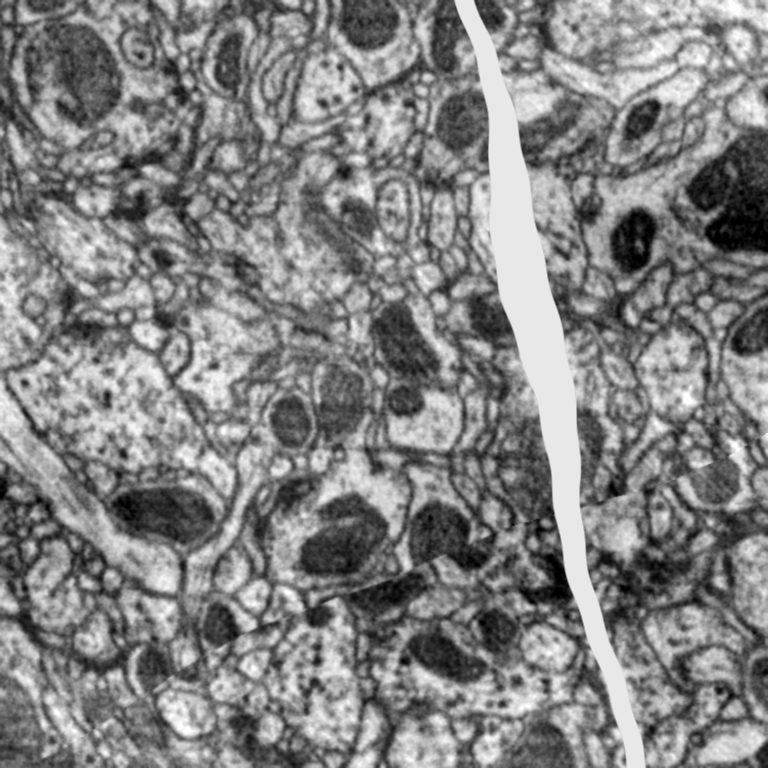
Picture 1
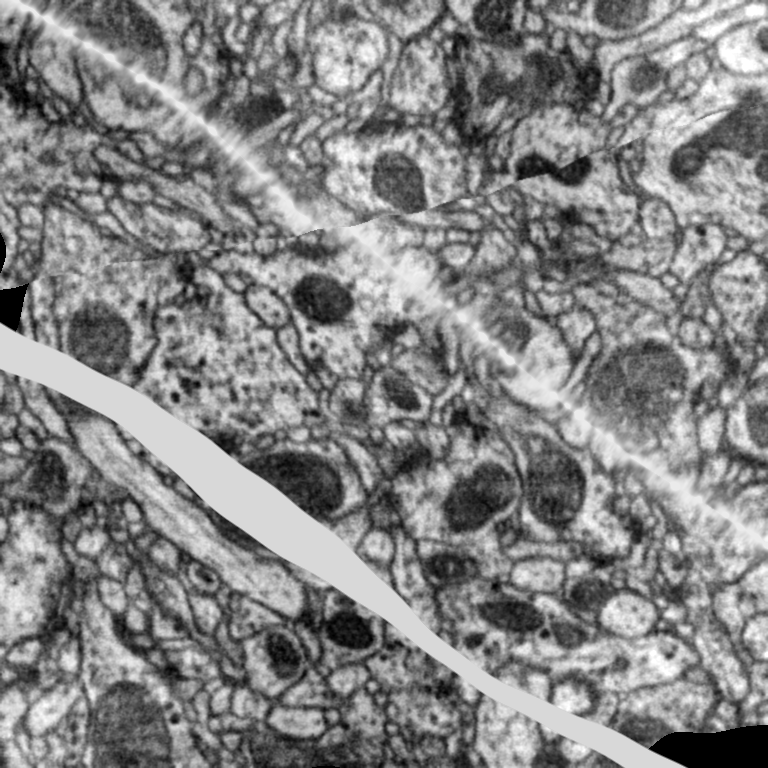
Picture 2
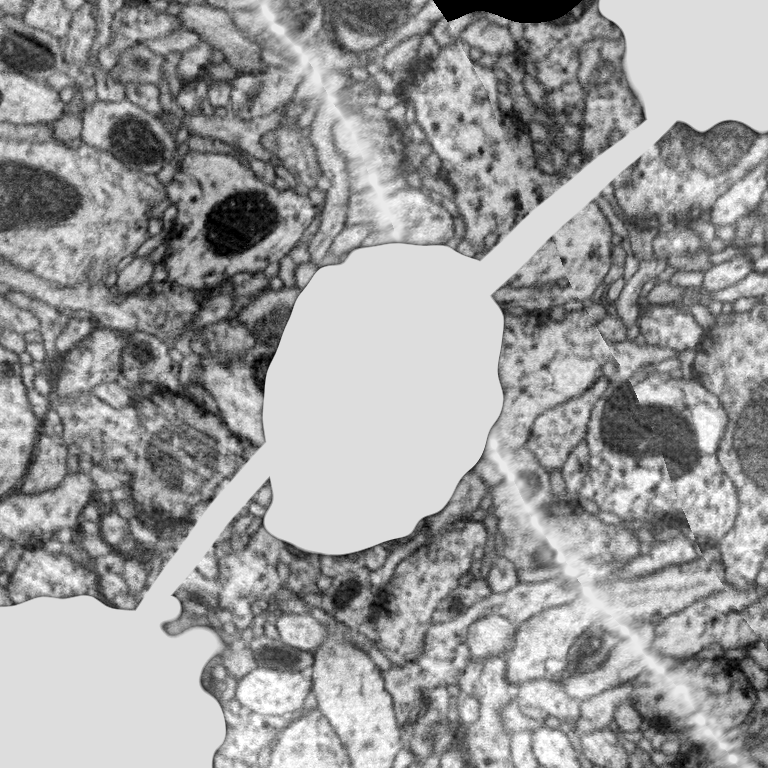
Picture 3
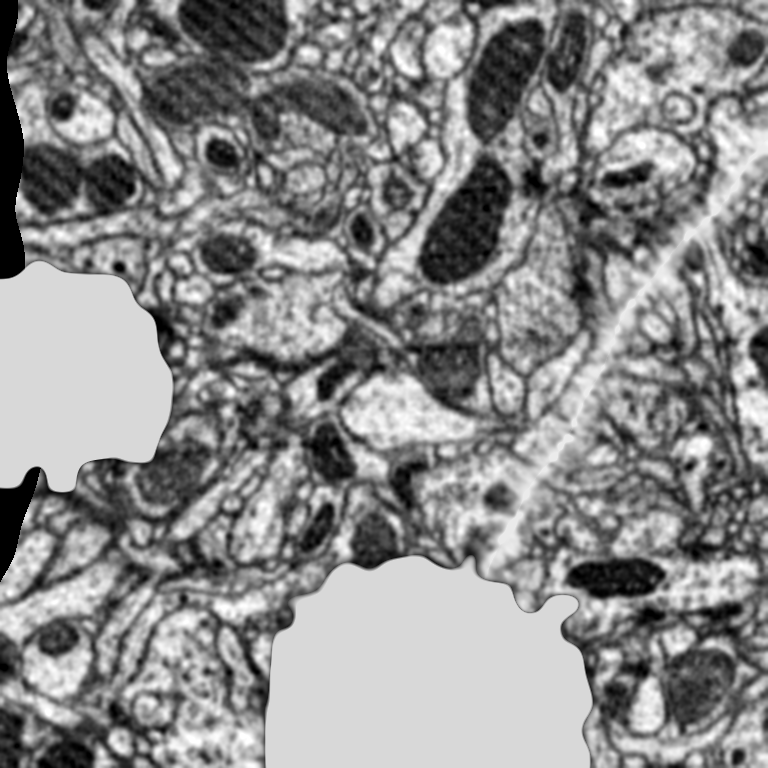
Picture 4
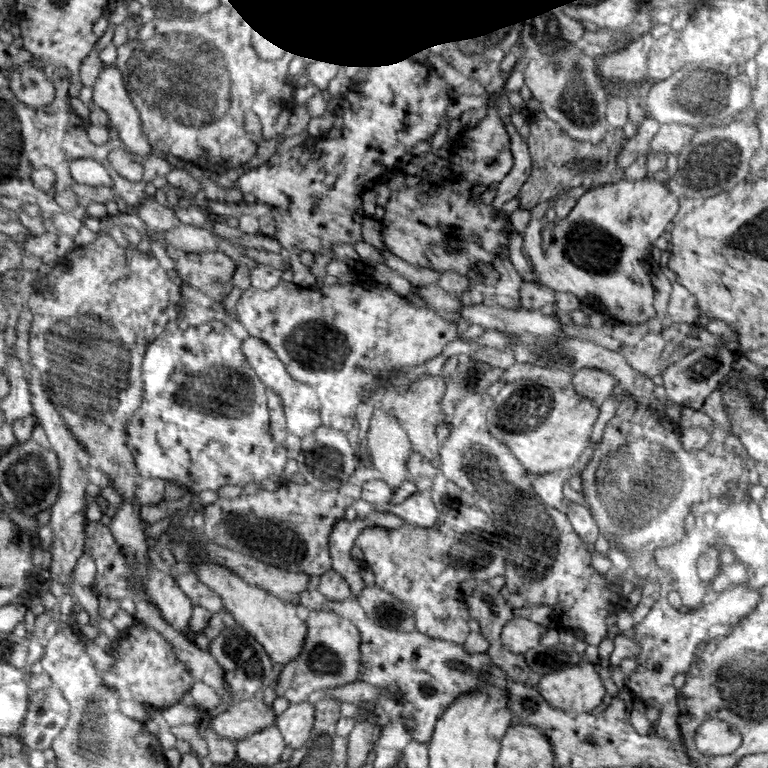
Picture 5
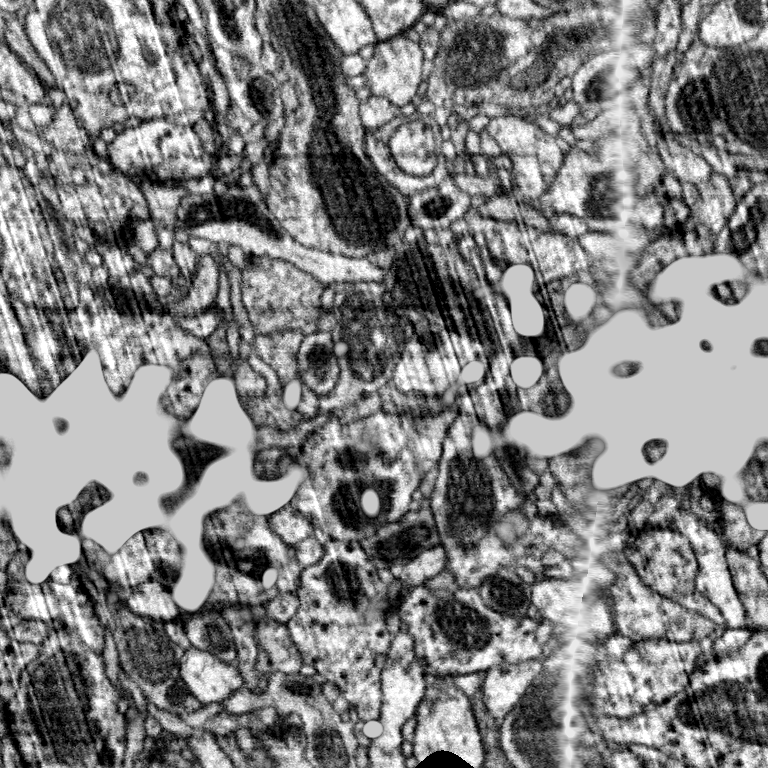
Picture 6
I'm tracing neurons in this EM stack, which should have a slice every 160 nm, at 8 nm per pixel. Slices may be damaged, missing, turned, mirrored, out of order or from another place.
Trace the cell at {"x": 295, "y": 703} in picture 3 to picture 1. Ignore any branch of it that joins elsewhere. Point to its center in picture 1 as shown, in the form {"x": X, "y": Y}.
{"x": 543, "y": 647}

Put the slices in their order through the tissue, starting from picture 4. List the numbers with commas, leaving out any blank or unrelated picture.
4, 6, 1, 2, 5, 3

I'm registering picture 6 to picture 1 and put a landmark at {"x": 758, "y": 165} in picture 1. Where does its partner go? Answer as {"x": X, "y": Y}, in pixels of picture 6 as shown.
{"x": 738, "y": 76}

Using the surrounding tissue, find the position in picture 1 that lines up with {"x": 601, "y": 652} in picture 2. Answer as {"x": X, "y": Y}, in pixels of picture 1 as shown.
{"x": 513, "y": 684}

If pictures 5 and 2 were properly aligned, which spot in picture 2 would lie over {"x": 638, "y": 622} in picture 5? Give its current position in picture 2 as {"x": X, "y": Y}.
{"x": 674, "y": 543}

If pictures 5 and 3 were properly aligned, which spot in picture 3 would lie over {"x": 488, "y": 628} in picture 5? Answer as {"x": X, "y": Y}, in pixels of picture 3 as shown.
{"x": 348, "y": 627}

